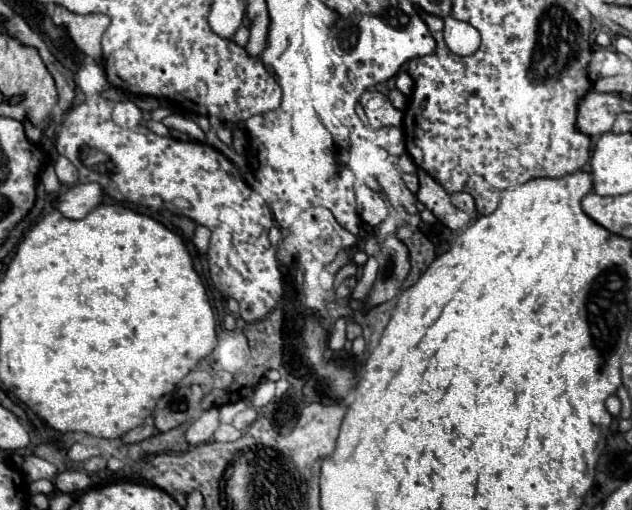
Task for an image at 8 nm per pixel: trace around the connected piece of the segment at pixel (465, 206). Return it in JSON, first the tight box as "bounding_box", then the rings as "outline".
{"bounding_box":[452,193,476,215],"outline":[[[452,193],[452,203],[454,203],[454,207],[458,207],[460,211],[466,211],[468,215],[472,215],[476,211],[474,199],[470,193]]]}

